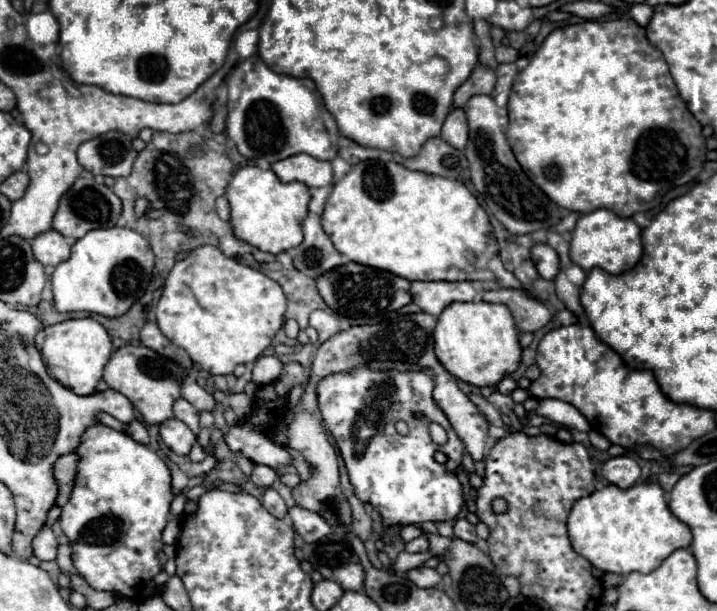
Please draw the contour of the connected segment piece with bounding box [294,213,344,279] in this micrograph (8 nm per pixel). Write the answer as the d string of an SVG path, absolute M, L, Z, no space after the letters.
M308 213L302 223L304 241L294 249L294 267L304 275L316 279L322 273L344 263L344 257L336 251L330 237L324 233L320 215Z

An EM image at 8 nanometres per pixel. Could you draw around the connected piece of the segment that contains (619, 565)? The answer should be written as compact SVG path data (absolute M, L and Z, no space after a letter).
M636 483L628 489L606 485L578 499L568 517L568 535L572 547L596 569L618 575L654 571L672 551L692 543L690 527L672 515L658 483Z

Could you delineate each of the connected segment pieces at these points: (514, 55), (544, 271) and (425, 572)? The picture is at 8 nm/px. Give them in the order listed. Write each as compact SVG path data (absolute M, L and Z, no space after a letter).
M496 45L496 61L498 63L512 63L518 59L518 51L512 47L504 47L504 45Z
M534 243L530 249L530 255L538 273L544 279L556 277L556 273L560 271L560 261L558 261L558 253L548 243Z
M418 567L408 571L408 579L412 579L418 587L436 587L442 581L442 575L430 567Z

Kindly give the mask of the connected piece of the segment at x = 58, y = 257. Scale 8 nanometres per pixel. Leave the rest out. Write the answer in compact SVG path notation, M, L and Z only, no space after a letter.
M50 229L32 239L32 251L42 265L58 265L70 257L72 239L66 239L58 231Z

